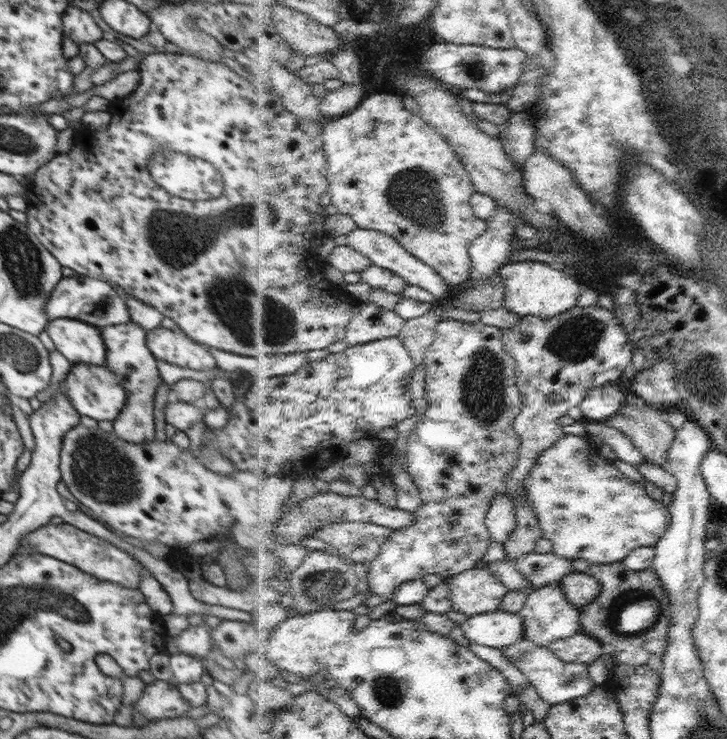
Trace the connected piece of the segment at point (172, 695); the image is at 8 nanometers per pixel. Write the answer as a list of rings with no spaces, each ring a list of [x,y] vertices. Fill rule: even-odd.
[[[156,681],[143,688],[142,695],[133,705],[134,711],[142,713],[144,720],[156,722],[158,718],[176,718],[189,710],[186,700],[175,685],[168,681]]]

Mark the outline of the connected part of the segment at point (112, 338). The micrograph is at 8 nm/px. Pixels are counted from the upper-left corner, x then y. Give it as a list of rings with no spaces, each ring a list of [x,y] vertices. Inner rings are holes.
[[[112,324],[100,327],[104,345],[106,345],[106,367],[115,371],[120,384],[126,387],[129,394],[127,406],[122,413],[113,420],[114,434],[121,440],[129,441],[133,444],[145,444],[155,440],[155,423],[153,419],[153,409],[156,388],[163,382],[156,360],[146,344],[146,331],[138,324]]]

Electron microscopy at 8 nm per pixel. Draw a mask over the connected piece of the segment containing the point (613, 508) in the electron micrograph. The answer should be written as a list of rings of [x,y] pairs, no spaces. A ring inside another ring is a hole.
[[[574,434],[567,435],[560,443],[544,453],[541,460],[538,461],[533,476],[528,480],[527,486],[529,486],[530,501],[534,503],[534,509],[538,511],[538,517],[540,517],[545,537],[549,538],[555,545],[555,553],[570,560],[585,559],[591,563],[617,563],[626,561],[626,558],[628,558],[634,550],[638,550],[644,546],[656,547],[661,543],[672,524],[672,511],[670,511],[670,506],[664,506],[664,502],[654,500],[654,498],[648,494],[646,484],[628,478],[628,476],[616,466],[615,460],[606,458],[606,456],[601,453],[600,446],[594,444],[589,434],[583,436],[574,436]]]

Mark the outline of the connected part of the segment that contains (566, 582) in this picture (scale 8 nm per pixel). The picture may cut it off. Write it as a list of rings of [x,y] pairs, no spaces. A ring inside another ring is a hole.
[[[574,571],[559,582],[564,585],[570,601],[581,609],[596,602],[604,590],[602,581],[588,571]]]

